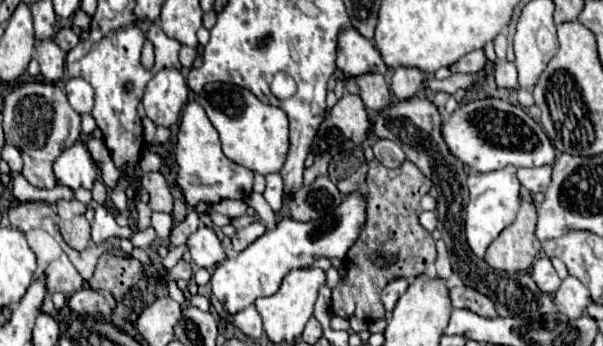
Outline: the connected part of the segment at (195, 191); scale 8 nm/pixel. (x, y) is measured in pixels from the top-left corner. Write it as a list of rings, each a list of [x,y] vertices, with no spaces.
[[[196,101],[184,107],[180,131],[178,131],[178,145],[174,151],[174,161],[178,167],[176,185],[182,189],[184,201],[190,207],[202,201],[218,203],[222,199],[246,199],[252,193],[254,173],[242,165],[236,165],[222,153],[218,131],[206,117],[202,105],[198,105]]]

